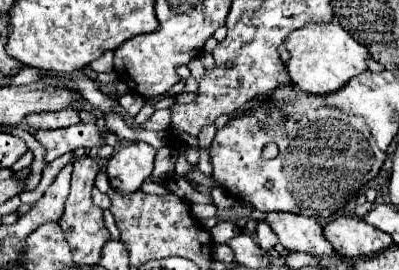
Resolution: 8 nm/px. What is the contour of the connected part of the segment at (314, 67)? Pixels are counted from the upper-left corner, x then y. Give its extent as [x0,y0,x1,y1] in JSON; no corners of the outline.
[285,18,369,96]

